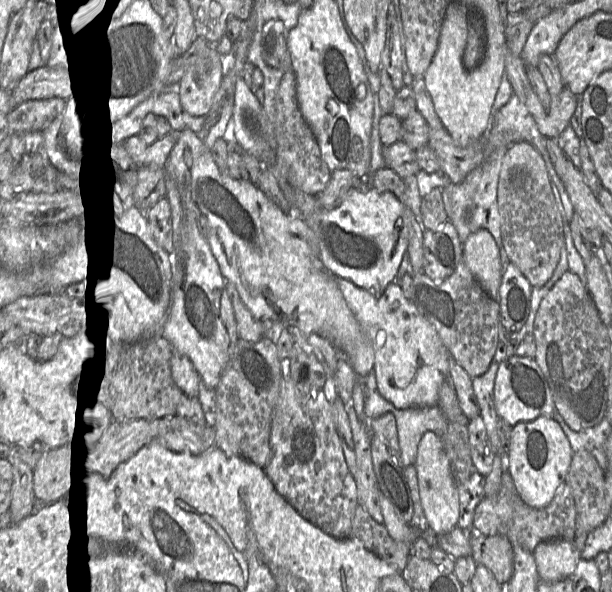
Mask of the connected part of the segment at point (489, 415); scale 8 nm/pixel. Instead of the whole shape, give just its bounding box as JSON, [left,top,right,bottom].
[472,322,508,456]

